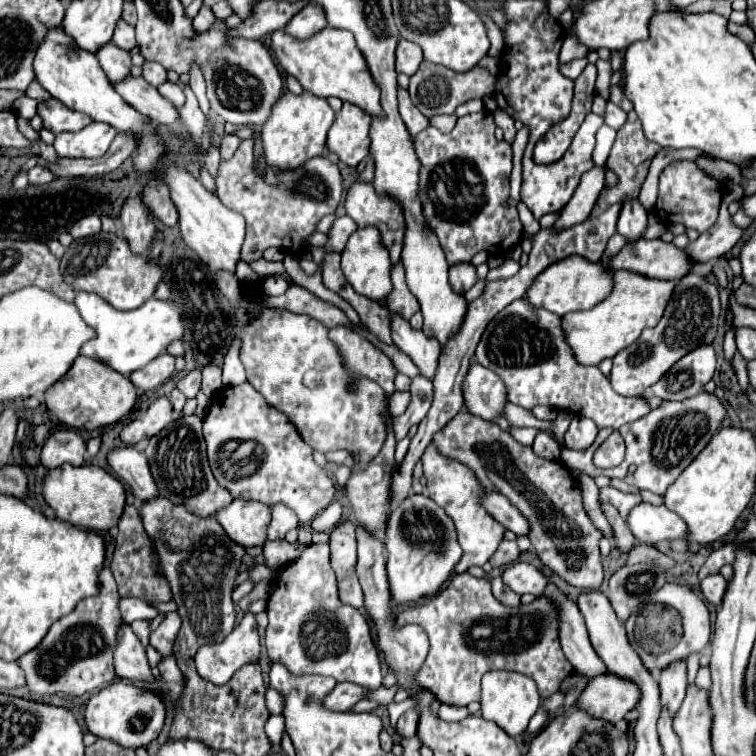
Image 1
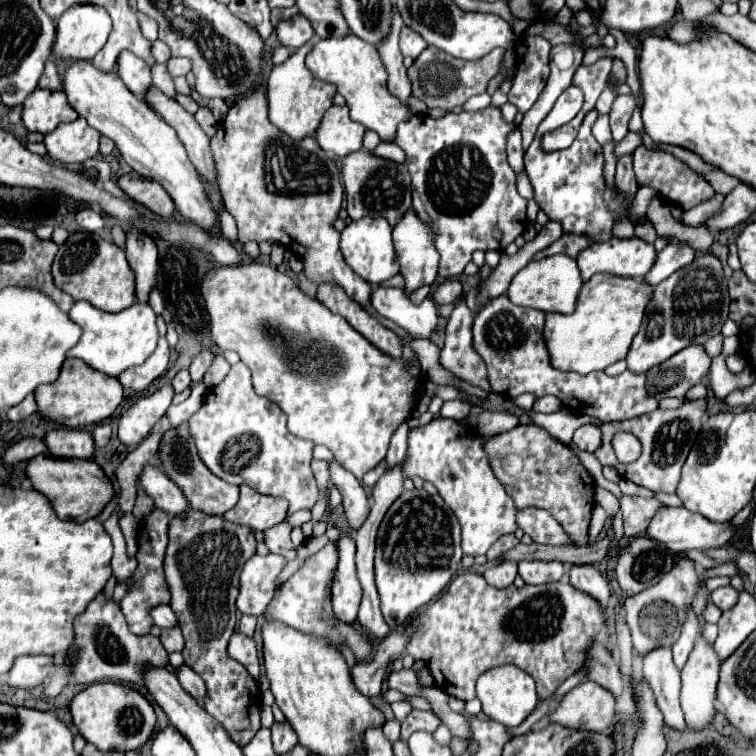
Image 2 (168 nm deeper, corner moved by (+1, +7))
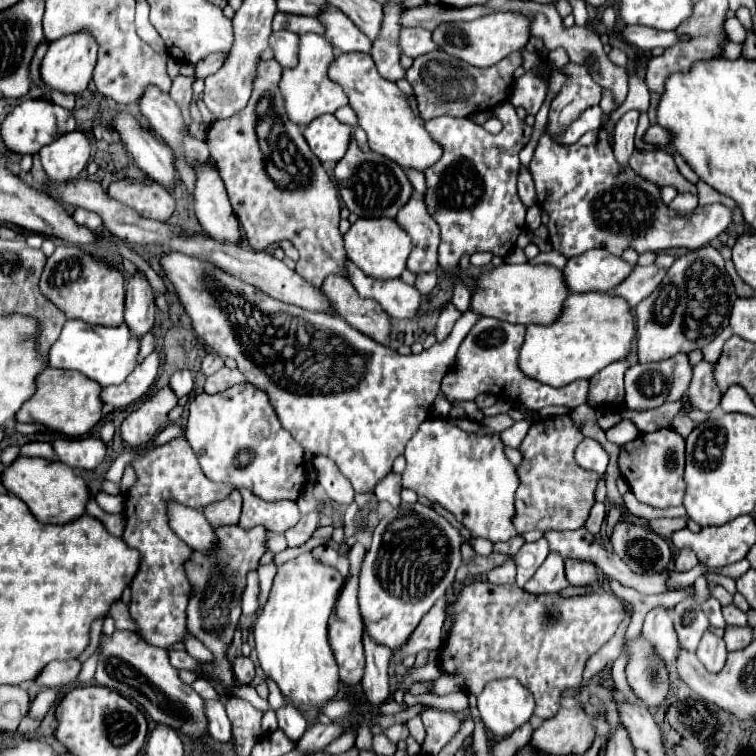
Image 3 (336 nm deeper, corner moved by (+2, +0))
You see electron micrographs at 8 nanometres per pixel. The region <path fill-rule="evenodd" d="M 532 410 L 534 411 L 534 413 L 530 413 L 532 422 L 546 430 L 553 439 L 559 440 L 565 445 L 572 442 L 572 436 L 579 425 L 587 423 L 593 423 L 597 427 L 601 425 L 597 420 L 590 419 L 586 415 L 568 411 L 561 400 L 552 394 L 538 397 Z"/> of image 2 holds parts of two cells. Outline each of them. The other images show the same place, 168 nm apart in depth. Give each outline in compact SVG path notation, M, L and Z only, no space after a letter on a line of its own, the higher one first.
M548 394L547 396L541 396L536 399L534 402L532 410L534 412L540 412L541 414L553 414L554 412L559 412L563 409L563 404L559 398Z
M565 407L553 414L530 413L530 417L534 424L546 430L553 439L559 440L559 442L565 445L569 445L572 442L572 436L575 430L579 428L579 425L587 423L593 423L597 427L601 425L597 420L590 419L586 415L572 413Z

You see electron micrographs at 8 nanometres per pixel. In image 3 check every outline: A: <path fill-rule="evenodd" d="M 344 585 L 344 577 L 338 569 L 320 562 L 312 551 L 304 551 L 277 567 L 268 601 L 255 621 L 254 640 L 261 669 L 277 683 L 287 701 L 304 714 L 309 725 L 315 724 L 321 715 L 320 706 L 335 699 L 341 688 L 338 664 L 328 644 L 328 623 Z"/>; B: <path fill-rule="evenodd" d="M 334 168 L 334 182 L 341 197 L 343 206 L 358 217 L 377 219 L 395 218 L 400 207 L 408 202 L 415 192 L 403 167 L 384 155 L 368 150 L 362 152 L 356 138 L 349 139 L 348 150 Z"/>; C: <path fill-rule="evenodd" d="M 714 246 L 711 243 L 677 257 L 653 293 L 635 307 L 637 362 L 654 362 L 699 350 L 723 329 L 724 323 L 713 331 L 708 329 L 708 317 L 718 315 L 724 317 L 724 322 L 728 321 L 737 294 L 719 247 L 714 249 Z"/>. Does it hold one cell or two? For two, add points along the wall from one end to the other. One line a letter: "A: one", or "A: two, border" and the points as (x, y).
A: one
B: one
C: one

